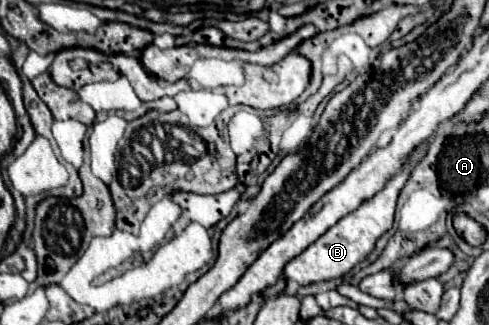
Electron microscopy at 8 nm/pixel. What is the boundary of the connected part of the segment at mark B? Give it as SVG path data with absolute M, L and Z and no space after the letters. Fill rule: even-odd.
M425 140L423 144L419 144L403 162L401 172L397 172L391 180L387 180L387 184L383 186L383 190L379 190L373 198L365 200L357 210L349 212L347 216L343 216L337 224L333 224L323 236L319 236L307 250L303 250L299 256L295 256L283 270L283 276L287 280L295 280L301 286L307 284L315 284L315 282L323 282L323 280L333 280L333 278L343 278L345 274L349 274L359 262L363 262L375 248L375 242L393 226L393 214L395 214L395 204L397 204L397 196L401 192L401 188L405 186L411 170L415 168L415 164L425 156L429 148L429 142Z

